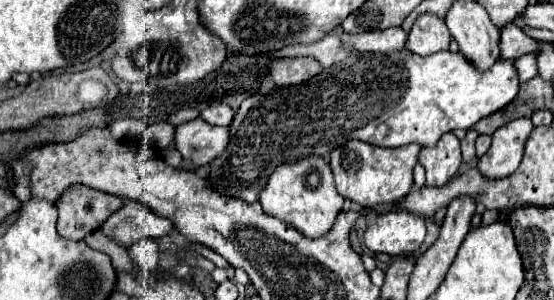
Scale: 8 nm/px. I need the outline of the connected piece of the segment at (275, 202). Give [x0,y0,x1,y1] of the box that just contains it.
[260,156,344,238]

